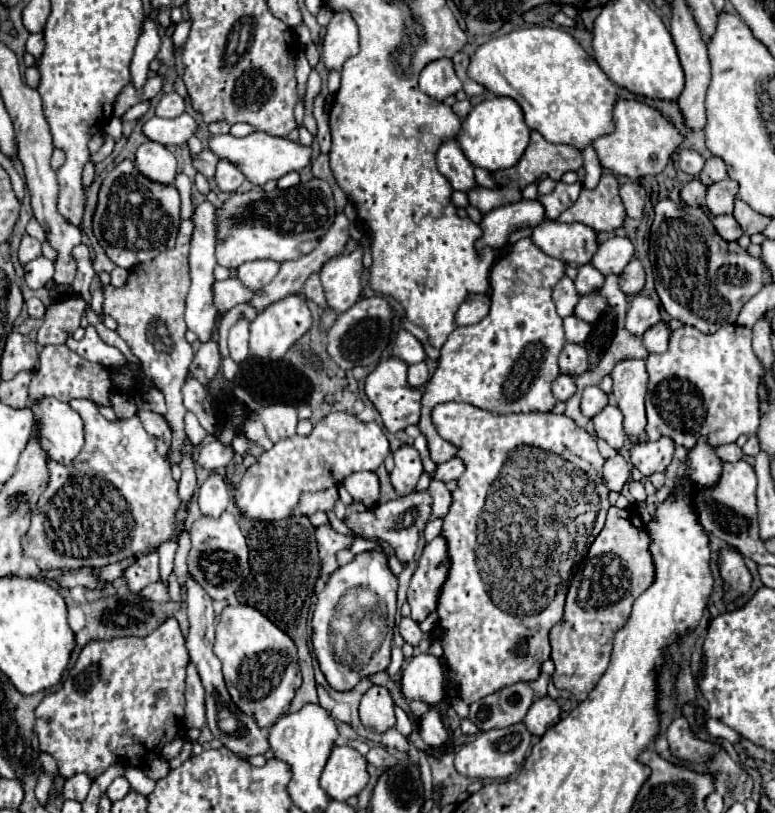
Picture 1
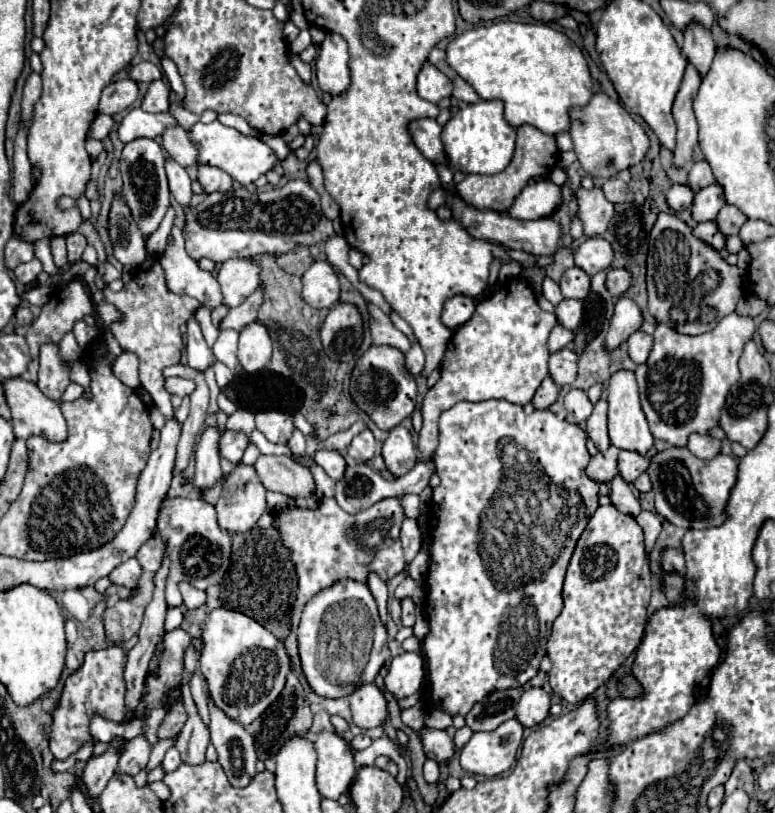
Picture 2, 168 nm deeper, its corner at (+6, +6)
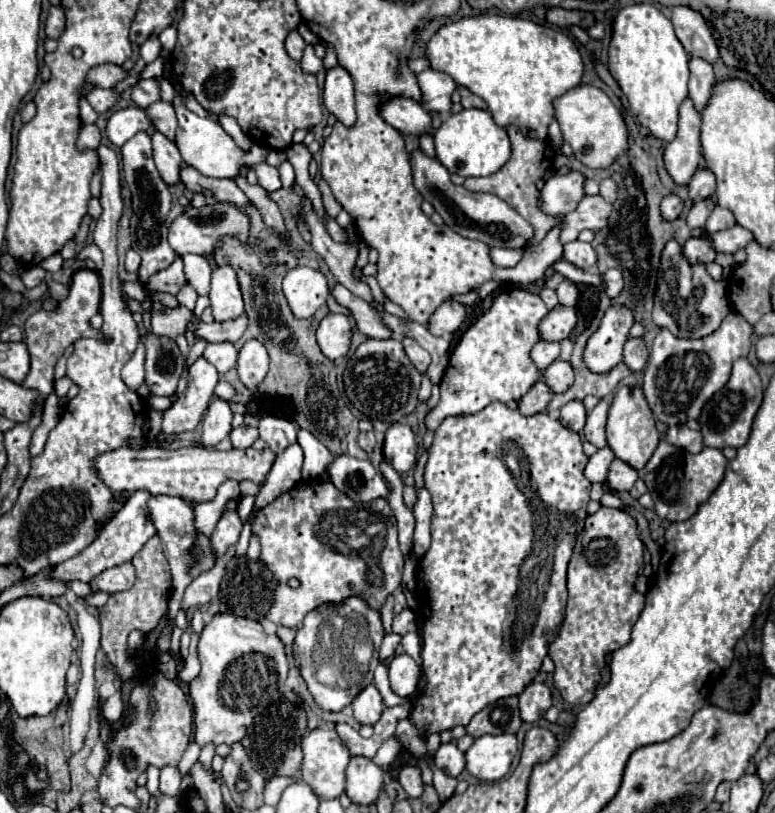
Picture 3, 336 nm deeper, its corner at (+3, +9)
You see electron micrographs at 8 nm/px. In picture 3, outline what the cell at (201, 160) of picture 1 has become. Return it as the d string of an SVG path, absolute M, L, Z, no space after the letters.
M155 101L155 105L149 105L145 109L147 117L151 117L151 123L157 131L161 131L165 137L175 139L175 129L177 129L177 117L175 109L167 101Z

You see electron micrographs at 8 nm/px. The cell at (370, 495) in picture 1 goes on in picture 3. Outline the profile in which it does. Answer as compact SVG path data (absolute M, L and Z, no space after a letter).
M299 429L297 433L297 443L303 449L305 461L303 461L303 469L301 469L301 477L303 479L315 479L317 475L321 475L327 465L333 461L333 455L329 453L329 449L325 445L321 445L309 431Z

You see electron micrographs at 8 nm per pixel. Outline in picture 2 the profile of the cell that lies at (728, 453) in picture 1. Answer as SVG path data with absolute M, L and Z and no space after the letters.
M692 434L688 440L688 450L704 460L710 460L712 456L720 454L720 446L722 442L712 438L712 436L700 436L700 434Z

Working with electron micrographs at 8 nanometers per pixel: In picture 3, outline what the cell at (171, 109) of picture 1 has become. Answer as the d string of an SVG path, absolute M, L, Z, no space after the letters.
M139 79L135 85L133 85L133 91L131 91L131 99L137 107L145 109L149 107L151 103L159 101L161 95L159 95L159 85L155 79Z

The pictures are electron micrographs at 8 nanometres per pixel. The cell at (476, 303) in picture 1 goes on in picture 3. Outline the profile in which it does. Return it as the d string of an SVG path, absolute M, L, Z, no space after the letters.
M447 299L443 301L443 305L439 305L439 309L435 309L427 327L435 335L447 335L447 333L455 333L463 323L463 319L465 319L465 305Z

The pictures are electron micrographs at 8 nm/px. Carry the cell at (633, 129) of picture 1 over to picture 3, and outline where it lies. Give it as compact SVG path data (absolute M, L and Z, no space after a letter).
M577 85L575 89L567 91L565 95L553 101L555 119L561 127L563 141L571 145L573 155L593 169L605 169L613 163L627 149L627 127L623 117L619 115L617 107L611 99L593 85Z

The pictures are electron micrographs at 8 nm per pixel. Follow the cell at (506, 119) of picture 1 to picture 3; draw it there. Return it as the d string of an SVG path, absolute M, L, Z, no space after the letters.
M463 109L461 113L445 119L435 131L435 155L449 173L457 173L461 177L487 177L497 173L507 163L511 145L507 131L499 127L487 111Z

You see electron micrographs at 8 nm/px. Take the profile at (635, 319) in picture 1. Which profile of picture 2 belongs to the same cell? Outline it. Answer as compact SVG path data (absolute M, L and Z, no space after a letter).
M620 298L616 302L616 310L612 316L612 324L606 336L606 346L616 348L628 340L632 332L636 332L642 326L642 310L638 304L630 298Z

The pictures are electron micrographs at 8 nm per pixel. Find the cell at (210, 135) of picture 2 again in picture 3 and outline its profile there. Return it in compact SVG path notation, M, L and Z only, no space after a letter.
M175 87L175 99L173 99L173 107L175 107L175 113L177 113L177 131L175 131L175 145L181 153L181 159L197 169L199 173L203 173L205 177L215 177L215 179L233 179L239 175L239 167L247 165L247 167L253 167L255 163L261 163L267 159L267 153L269 149L267 147L261 147L261 145L253 145L253 149L249 153L241 151L239 147L235 147L235 141L223 131L221 125L213 123L211 119L207 117L199 117L195 115L193 111L189 111L183 101L181 101L181 95L179 95L179 89Z

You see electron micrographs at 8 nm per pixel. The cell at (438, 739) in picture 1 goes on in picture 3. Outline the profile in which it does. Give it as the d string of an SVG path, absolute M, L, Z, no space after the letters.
M447 743L441 745L435 753L435 765L451 777L457 777L465 769L465 755L457 749L457 745Z

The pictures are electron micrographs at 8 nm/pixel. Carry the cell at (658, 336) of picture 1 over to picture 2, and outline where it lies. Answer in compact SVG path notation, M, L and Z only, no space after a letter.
M638 330L638 332L634 332L634 334L628 338L626 346L628 346L630 358L632 358L636 364L644 364L646 358L648 358L648 354L650 354L650 350L652 350L652 336L646 334L646 332L642 332L642 330Z

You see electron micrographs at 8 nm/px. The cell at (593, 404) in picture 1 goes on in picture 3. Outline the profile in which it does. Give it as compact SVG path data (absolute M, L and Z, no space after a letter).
M569 401L563 409L561 409L561 417L559 417L559 421L565 425L565 427L569 427L571 431L581 431L583 429L583 425L585 425L585 417L587 417L587 411L585 411L585 407L583 407L583 403L579 403L579 401Z

